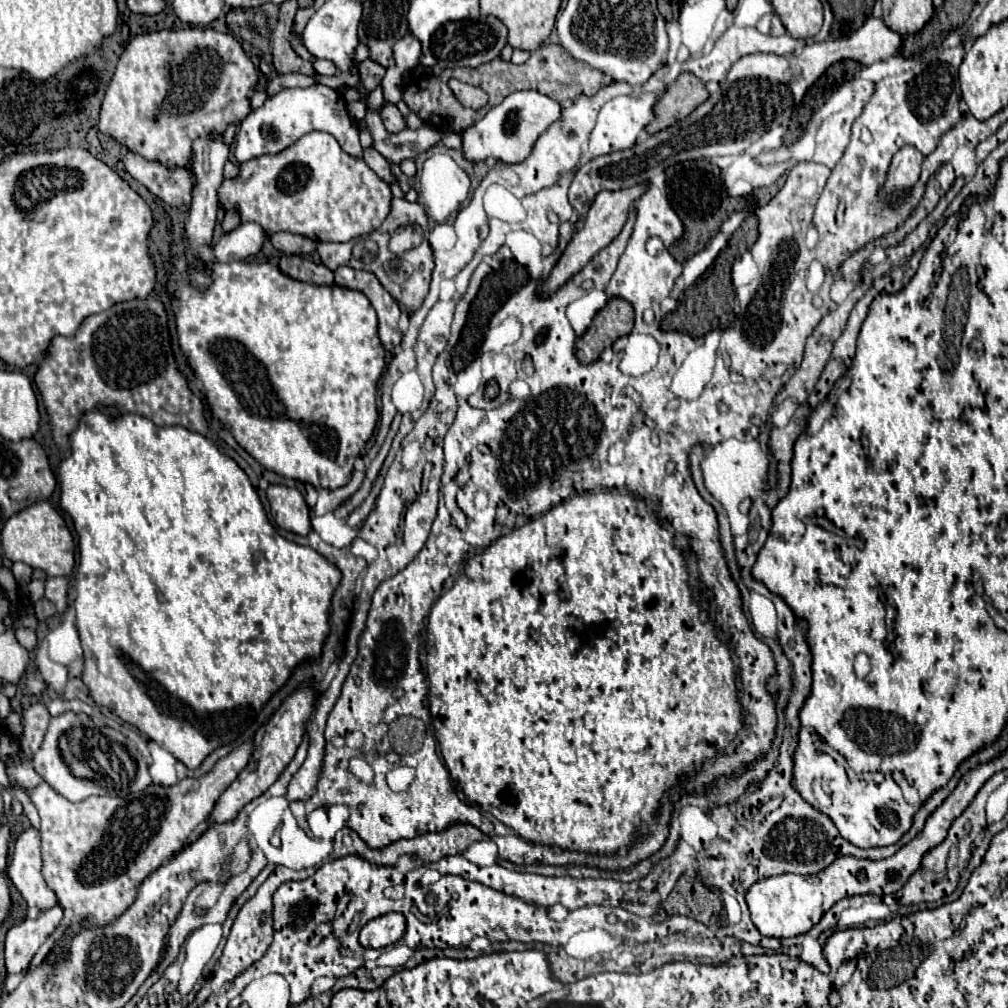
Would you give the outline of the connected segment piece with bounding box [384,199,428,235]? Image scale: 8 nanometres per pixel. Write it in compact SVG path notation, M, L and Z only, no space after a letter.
M394 199L391 201L390 208L390 229L384 227L384 233L386 231L394 231L398 225L406 224L418 224L424 229L424 235L428 233L428 217L424 213L424 207L420 203L408 203L406 199Z

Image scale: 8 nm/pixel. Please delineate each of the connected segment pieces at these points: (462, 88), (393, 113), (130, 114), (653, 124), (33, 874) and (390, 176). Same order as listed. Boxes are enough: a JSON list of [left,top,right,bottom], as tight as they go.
[[448,79,488,109],[380,101,406,133],[98,27,258,169],[646,73,708,133],[8,827,58,911],[364,149,396,185]]

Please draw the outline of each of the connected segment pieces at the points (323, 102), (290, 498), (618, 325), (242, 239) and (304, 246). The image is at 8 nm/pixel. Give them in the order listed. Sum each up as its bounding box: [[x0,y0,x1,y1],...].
[[234,83,362,163],[266,485,310,535],[576,297,634,363],[214,223,264,261],[270,233,316,255]]

